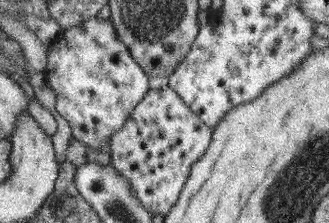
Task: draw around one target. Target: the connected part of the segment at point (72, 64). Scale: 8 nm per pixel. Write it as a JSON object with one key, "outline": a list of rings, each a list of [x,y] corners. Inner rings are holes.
{"outline":[[[94,17],[78,26],[72,26],[49,48],[45,79],[56,95],[55,110],[70,124],[72,137],[95,150],[109,152],[110,137],[114,132],[122,130],[128,117],[146,98],[150,90],[148,77],[144,68],[134,59],[128,45],[120,39],[111,19],[103,21]]]}

